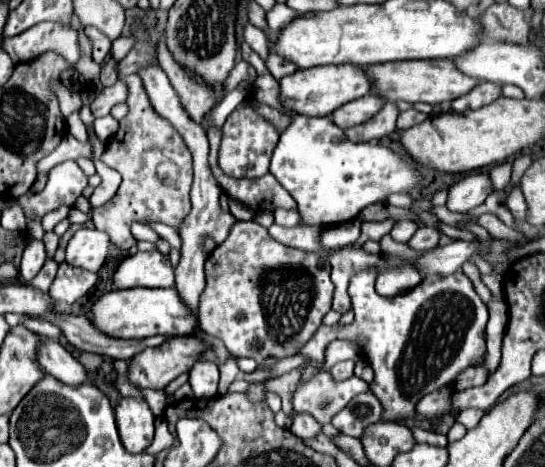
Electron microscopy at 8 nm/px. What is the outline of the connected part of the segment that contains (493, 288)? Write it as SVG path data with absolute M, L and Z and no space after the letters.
M491 273L491 275L481 275L483 283L491 291L491 301L489 301L489 323L487 323L487 357L483 367L491 375L501 361L501 339L507 327L507 303L503 297L503 287L501 287L501 275Z

